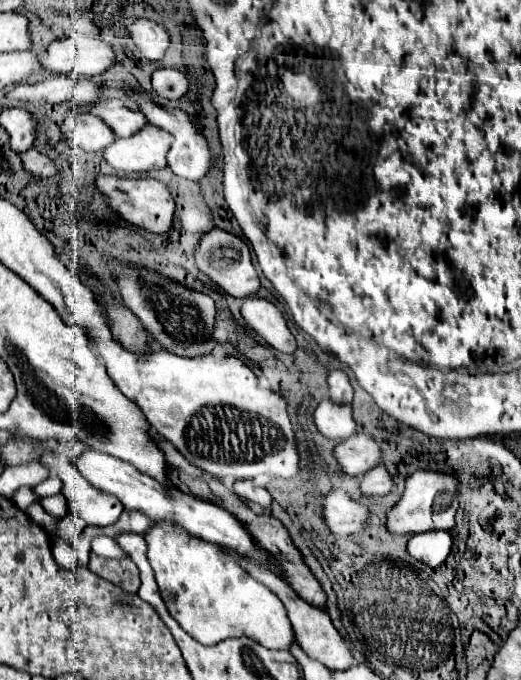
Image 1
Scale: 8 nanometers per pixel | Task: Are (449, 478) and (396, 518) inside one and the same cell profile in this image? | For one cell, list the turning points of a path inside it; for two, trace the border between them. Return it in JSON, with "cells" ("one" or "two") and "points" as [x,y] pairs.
{"cells":"one","points":[[422,494]]}

